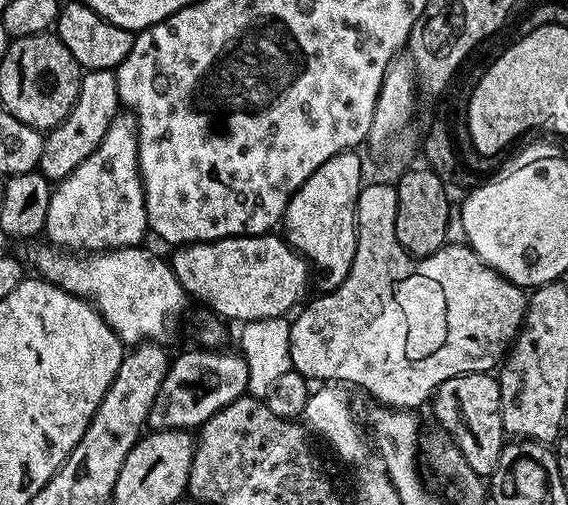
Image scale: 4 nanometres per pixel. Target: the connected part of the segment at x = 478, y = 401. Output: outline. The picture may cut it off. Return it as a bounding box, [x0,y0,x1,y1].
[430,372,506,478]

